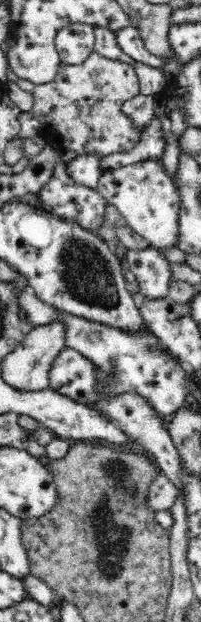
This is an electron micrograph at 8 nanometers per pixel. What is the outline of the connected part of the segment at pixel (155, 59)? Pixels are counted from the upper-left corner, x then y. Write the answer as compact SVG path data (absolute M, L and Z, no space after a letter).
M134 25L120 28L117 32L116 41L123 52L136 62L146 62L149 66L161 69L168 64L164 57L154 56L146 50L141 33Z

